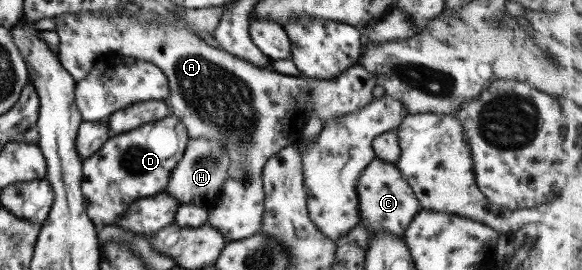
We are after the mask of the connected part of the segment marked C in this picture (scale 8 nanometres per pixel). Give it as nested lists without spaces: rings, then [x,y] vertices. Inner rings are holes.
[[[374,158],[358,178],[356,191],[358,192],[359,223],[370,233],[385,231],[385,233],[400,236],[404,242],[403,234],[412,218],[421,210],[421,205],[397,166],[380,158]]]

